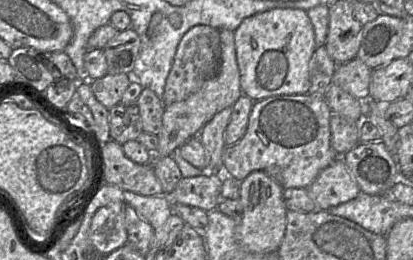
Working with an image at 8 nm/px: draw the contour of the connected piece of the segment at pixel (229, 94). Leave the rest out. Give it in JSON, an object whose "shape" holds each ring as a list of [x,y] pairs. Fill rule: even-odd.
{"shape":[[[218,29],[221,44],[221,64],[218,74],[206,81],[203,86],[185,100],[172,103],[165,107],[163,125],[159,134],[159,147],[155,157],[171,156],[191,137],[198,136],[204,125],[216,113],[232,107],[243,94],[240,85],[240,72],[236,59],[234,32],[228,29]]]}

